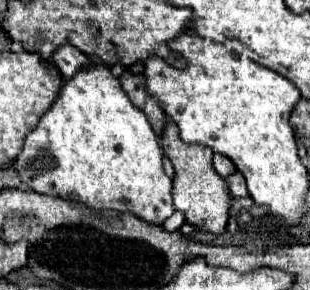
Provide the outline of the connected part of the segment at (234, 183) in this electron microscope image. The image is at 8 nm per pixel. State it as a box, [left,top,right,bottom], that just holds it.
[226,172,248,198]

